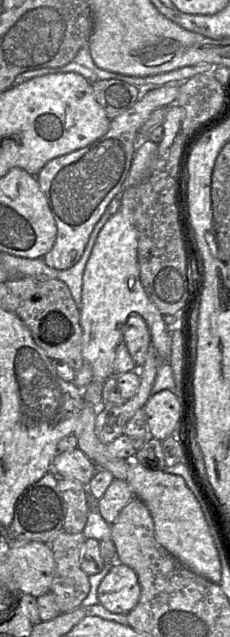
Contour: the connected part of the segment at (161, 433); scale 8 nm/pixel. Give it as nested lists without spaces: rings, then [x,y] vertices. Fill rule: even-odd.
[[[168,389],[152,394],[144,406],[147,416],[149,436],[163,441],[169,436],[176,436],[176,429],[180,414],[180,400],[177,395]]]

